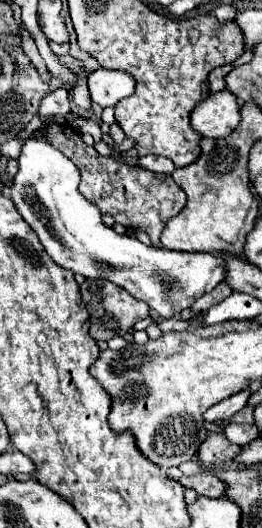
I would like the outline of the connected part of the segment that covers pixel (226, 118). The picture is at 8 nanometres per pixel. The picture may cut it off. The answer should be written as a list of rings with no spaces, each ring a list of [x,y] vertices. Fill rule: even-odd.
[[[229,90],[209,94],[191,112],[191,126],[205,138],[223,138],[231,134],[239,126],[239,122],[239,104]]]

